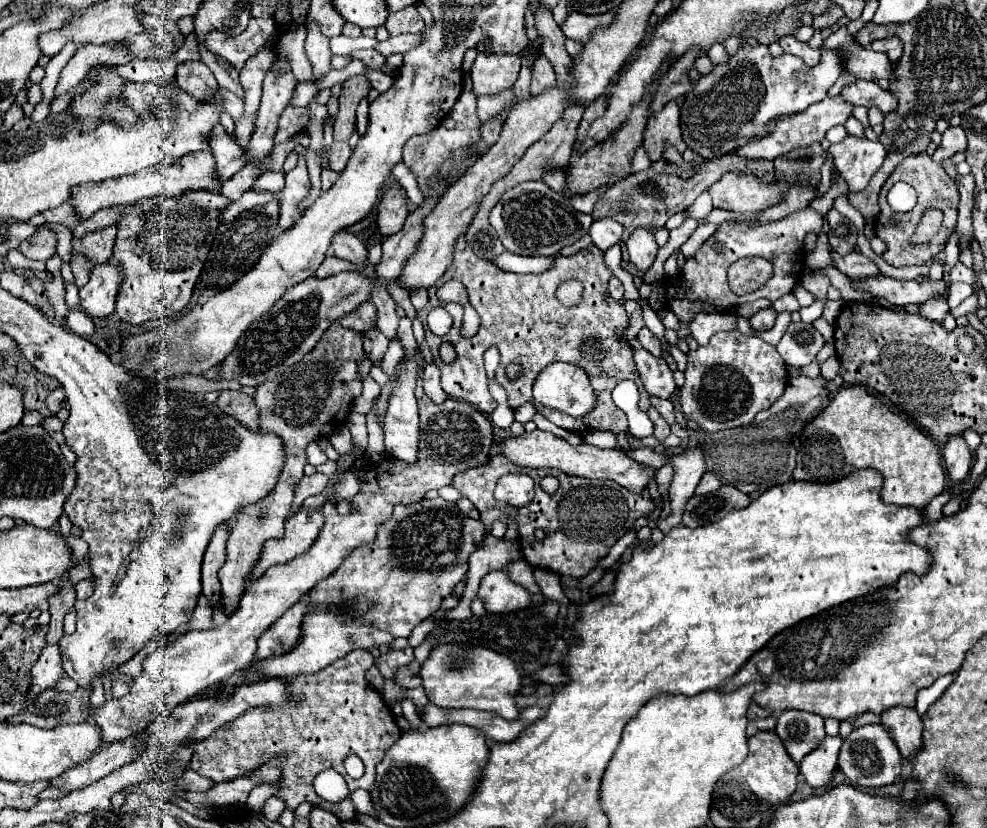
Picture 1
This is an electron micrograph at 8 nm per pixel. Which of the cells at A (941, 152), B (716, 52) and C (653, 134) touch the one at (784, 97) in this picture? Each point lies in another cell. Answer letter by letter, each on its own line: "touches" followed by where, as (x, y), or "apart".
A: apart
B: touches (723, 63)
C: touches (680, 125)

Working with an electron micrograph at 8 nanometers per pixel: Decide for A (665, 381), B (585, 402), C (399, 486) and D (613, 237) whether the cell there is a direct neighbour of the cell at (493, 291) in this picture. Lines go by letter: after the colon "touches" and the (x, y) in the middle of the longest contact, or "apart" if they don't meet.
A: touches (638, 373)
B: touches (548, 365)
C: touches (469, 403)
D: touches (598, 247)

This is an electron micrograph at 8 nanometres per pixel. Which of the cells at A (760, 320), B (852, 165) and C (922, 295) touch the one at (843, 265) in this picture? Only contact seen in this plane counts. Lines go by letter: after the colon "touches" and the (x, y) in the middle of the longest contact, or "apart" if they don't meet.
A: apart
B: apart
C: touches (866, 278)

